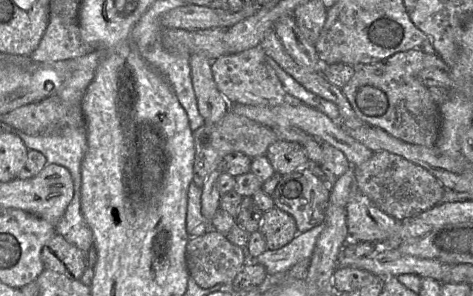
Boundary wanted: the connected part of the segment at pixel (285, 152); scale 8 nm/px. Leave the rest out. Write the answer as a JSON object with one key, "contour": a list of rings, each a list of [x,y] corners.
{"contour":[[[276,140],[268,147],[265,155],[276,175],[290,174],[306,167],[310,162],[303,148],[291,141]]]}

